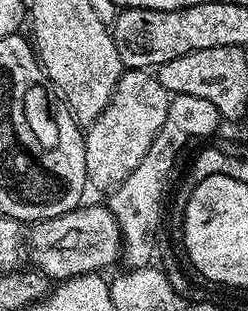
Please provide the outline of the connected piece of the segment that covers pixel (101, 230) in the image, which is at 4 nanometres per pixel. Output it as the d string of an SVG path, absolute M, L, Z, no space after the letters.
M82 205L59 217L40 220L27 231L27 259L50 281L70 279L76 275L91 275L109 267L123 255L121 230L108 206Z

